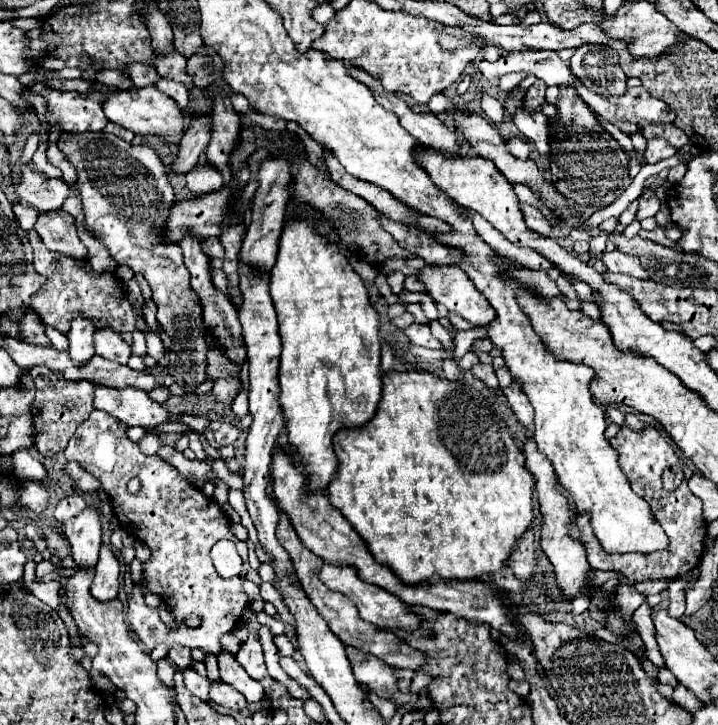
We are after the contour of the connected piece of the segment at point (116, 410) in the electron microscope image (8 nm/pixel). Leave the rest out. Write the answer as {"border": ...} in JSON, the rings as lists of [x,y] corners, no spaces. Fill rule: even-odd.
{"border":[[[95,386],[95,408],[111,414],[127,426],[141,426],[147,432],[153,432],[155,426],[171,422],[169,410],[151,400],[147,392],[133,388],[107,388]]]}

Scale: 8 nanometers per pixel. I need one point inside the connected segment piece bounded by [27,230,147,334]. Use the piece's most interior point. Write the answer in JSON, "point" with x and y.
{"point":[73,288]}

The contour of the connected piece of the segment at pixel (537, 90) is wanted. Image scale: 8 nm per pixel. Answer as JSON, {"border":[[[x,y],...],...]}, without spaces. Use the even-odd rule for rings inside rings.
{"border":[[[535,80],[533,86],[525,94],[525,108],[527,110],[541,110],[541,104],[545,102],[545,82]]]}

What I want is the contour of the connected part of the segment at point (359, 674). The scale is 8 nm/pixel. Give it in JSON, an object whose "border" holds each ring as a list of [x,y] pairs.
{"border":[[[347,646],[347,656],[349,656],[349,662],[353,664],[357,682],[375,690],[377,696],[389,700],[389,696],[399,690],[397,680],[393,676],[393,668],[381,662],[379,658],[365,654],[357,648],[349,648],[349,646]]]}

